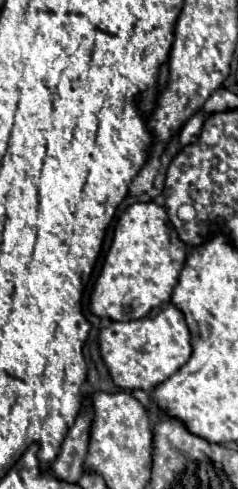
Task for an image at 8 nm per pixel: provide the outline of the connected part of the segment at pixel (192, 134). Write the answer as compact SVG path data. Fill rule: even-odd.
M198 112L198 114L194 114L194 116L184 124L184 128L180 130L180 144L182 144L182 146L194 144L194 142L198 140L198 136L200 136L200 128L202 128L202 124L204 124L206 118L208 118L206 114Z

